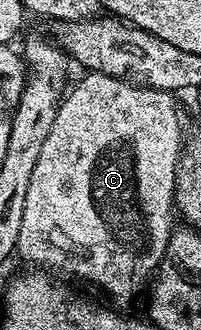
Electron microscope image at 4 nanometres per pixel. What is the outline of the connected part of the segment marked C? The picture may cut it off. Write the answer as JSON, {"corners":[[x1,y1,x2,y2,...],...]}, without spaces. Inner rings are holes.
{"corners":[[86,71,83,76,85,77,74,88,72,85,64,93,61,105,58,106,55,114,55,123,51,125,47,138,43,138,43,150,39,150,35,170,31,170,31,182,27,185,27,198,23,201,23,224,19,226,16,255,22,256,29,264,38,264,41,267,38,269,48,270,53,274,66,272,67,275,74,276,77,280,86,280,87,283,102,288,113,300,129,300,141,287,142,291,150,283,151,277,161,267,169,239,173,237,175,231,173,195,175,194,177,163,183,147,181,112,177,109,176,100,178,97,172,92,146,87,129,78,121,79,93,71]]}

